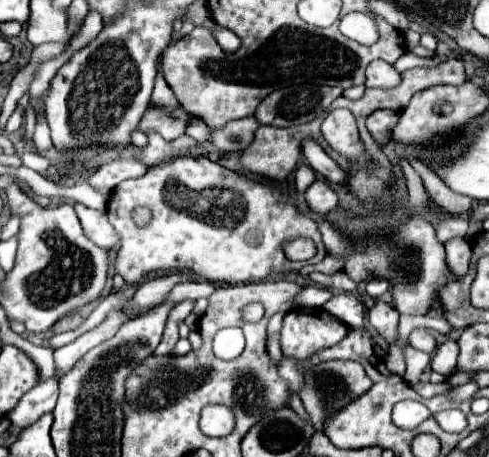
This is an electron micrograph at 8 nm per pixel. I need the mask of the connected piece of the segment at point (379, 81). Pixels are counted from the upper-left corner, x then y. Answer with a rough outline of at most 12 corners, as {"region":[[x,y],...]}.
{"region":[[374,60],[366,68],[366,88],[394,88],[400,72]]}

